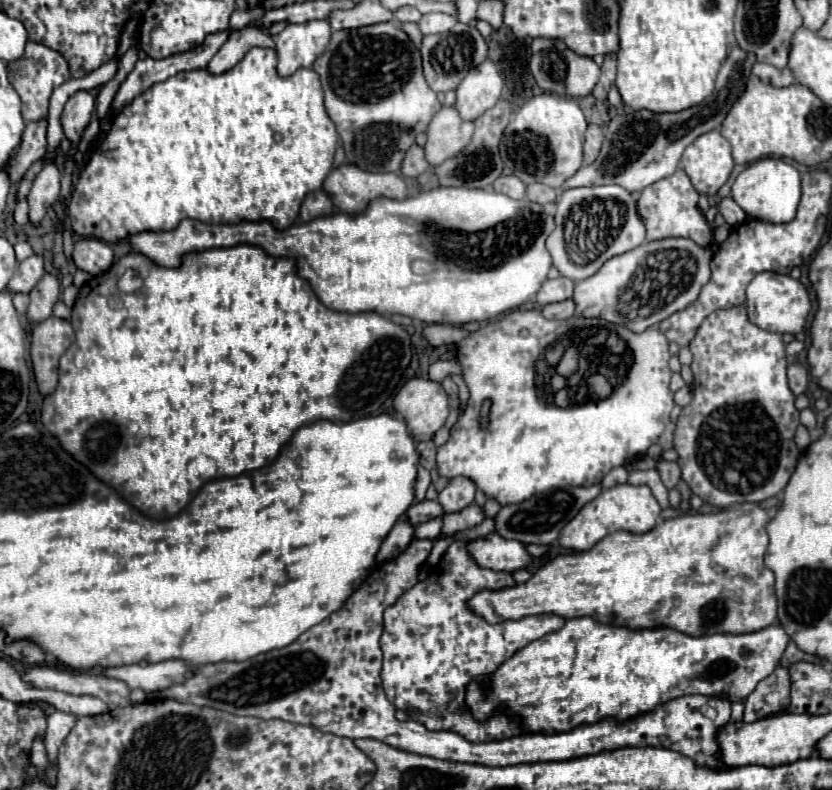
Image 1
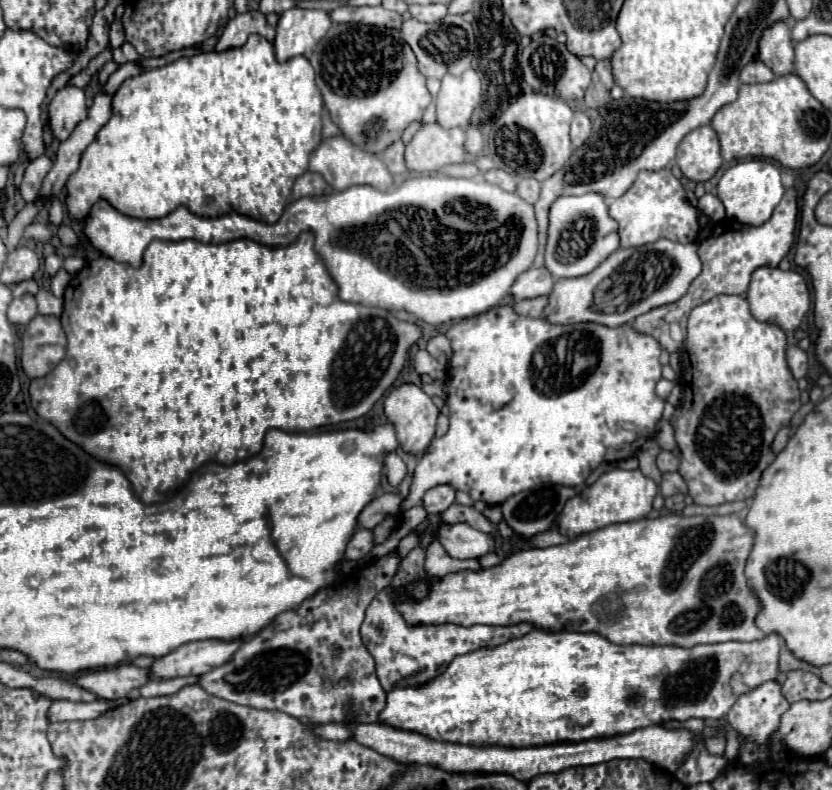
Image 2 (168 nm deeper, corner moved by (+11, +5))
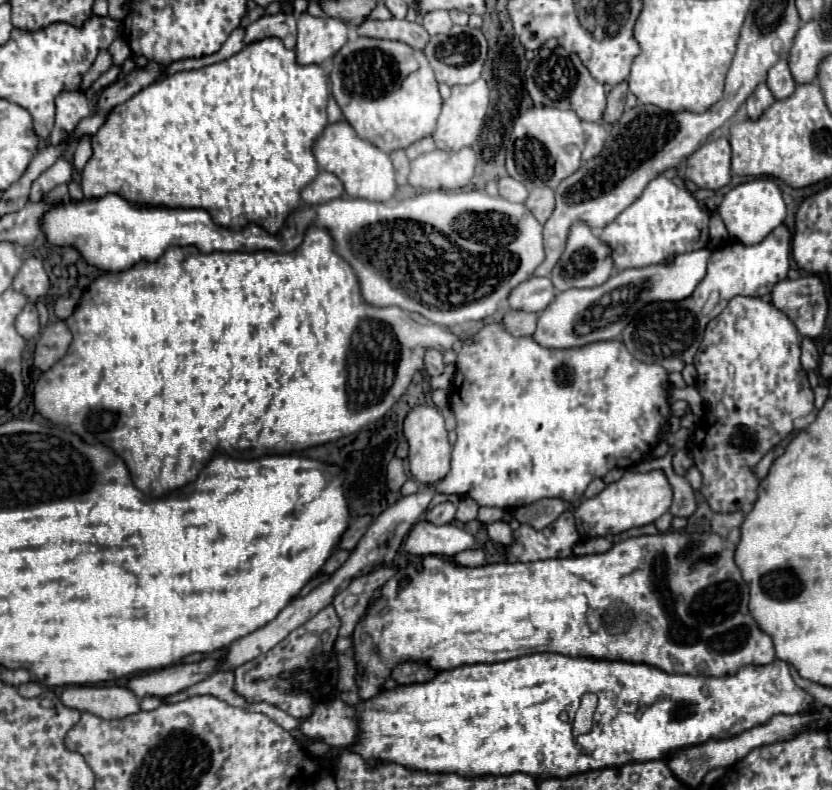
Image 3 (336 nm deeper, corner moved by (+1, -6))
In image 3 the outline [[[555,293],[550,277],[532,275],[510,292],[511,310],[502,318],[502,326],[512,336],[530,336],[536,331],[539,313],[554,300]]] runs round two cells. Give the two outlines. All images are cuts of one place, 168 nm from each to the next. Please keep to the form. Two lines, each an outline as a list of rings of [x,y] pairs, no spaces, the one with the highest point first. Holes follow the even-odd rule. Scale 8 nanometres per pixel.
[[[532,275],[510,292],[508,304],[512,310],[540,313],[554,300],[555,293],[550,277]]]
[[[510,310],[501,323],[512,336],[530,336],[536,331],[539,313]]]

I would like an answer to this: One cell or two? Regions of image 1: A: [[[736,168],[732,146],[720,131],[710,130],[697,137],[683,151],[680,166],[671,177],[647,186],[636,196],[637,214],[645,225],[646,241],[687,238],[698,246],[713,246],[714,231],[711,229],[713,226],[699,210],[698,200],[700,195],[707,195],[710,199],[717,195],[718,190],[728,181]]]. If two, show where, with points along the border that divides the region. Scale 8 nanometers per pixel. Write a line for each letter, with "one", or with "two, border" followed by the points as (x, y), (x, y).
A: two, border (679, 168), (685, 172), (692, 186), (700, 194)

